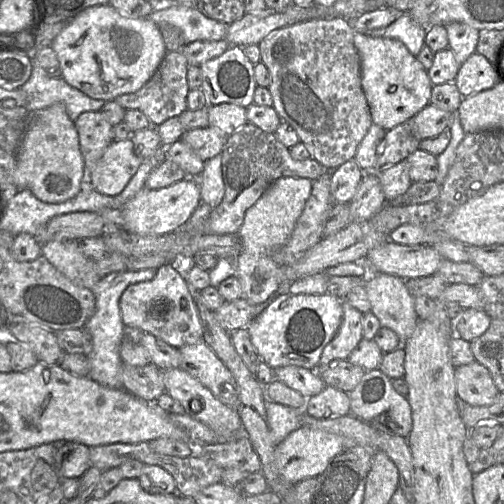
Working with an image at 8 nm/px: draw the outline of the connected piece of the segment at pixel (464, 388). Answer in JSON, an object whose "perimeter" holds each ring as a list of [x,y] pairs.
{"perimeter":[[[477,361],[455,369],[455,386],[458,398],[473,407],[491,406],[500,394],[490,372]]]}

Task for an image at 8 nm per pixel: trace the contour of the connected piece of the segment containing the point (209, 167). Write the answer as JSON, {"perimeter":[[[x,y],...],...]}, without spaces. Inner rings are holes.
{"perimeter":[[[222,154],[207,160],[202,173],[194,178],[200,188],[200,201],[207,203],[212,209],[217,207],[225,194],[225,186],[222,177]]]}

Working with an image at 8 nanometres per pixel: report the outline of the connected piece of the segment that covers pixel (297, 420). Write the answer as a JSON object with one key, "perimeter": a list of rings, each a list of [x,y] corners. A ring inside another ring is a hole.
{"perimeter":[[[265,394],[265,408],[271,439],[275,445],[282,442],[292,431],[301,426],[301,411],[275,403]]]}

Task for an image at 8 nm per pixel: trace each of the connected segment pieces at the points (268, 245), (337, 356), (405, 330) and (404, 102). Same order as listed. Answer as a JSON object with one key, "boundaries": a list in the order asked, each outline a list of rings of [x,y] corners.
{"boundaries":[[[[282,177],[275,180],[262,196],[245,213],[237,236],[241,251],[235,259],[235,276],[238,278],[242,298],[253,306],[265,306],[281,291],[280,266],[272,259],[273,253],[290,238],[312,188],[307,178]]],[[[342,300],[343,318],[334,338],[325,346],[318,368],[333,360],[346,360],[363,339],[363,314]]],[[[371,273],[367,276],[364,288],[371,312],[381,327],[397,334],[402,346],[412,336],[419,322],[414,297],[408,292],[405,281],[390,274]]],[[[356,31],[353,40],[360,57],[361,86],[372,123],[388,131],[414,117],[430,103],[433,84],[427,71],[400,40],[372,37]]]]}

